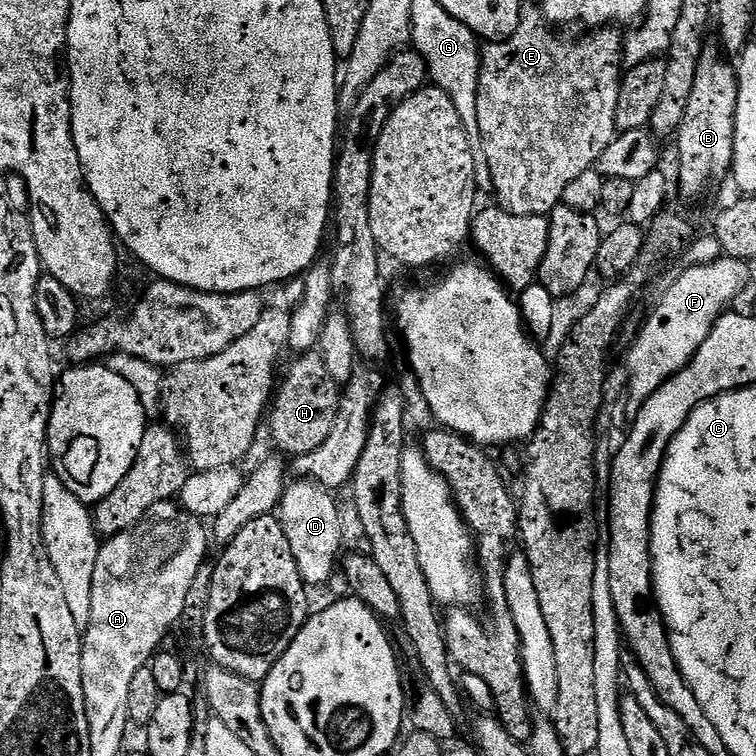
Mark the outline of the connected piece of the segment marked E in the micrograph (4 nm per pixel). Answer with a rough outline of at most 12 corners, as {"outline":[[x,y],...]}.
{"outline":[[535,3],[480,57],[499,207],[548,216],[618,135],[622,36]]}

